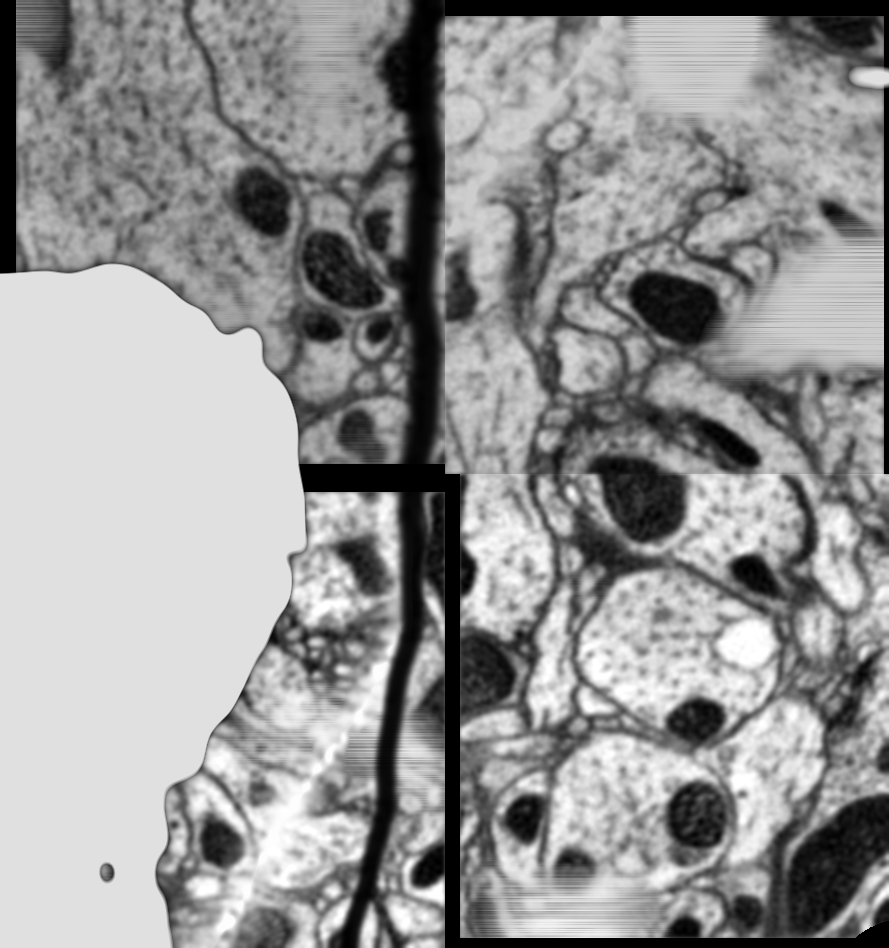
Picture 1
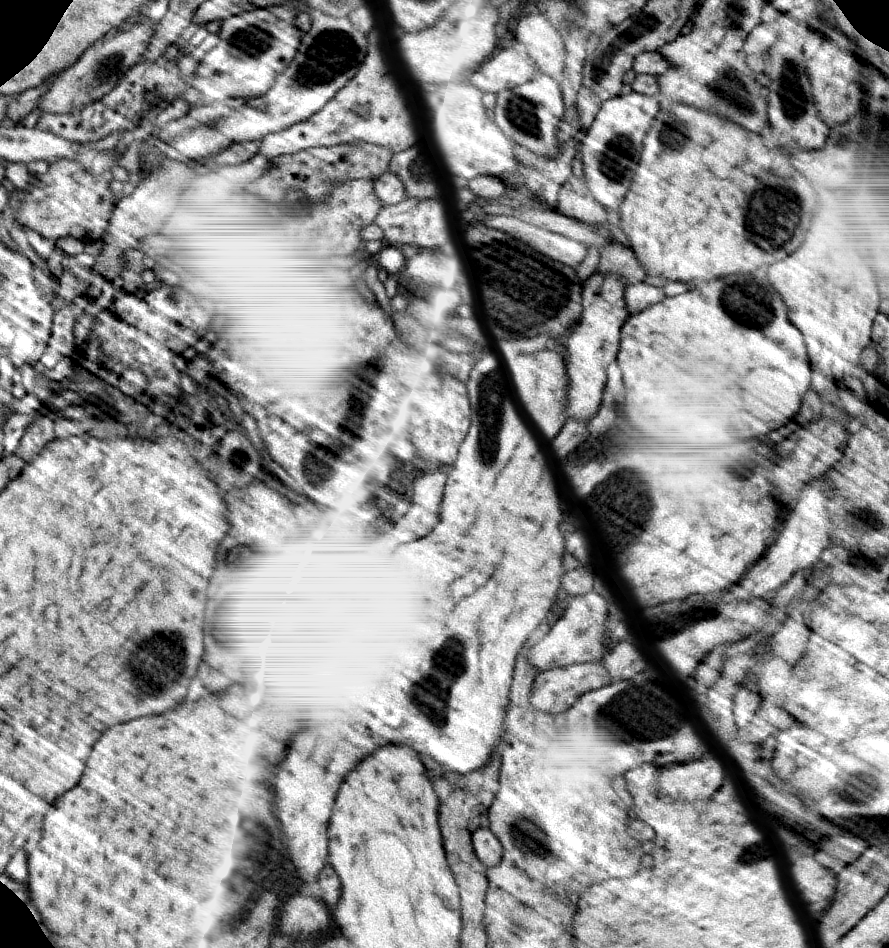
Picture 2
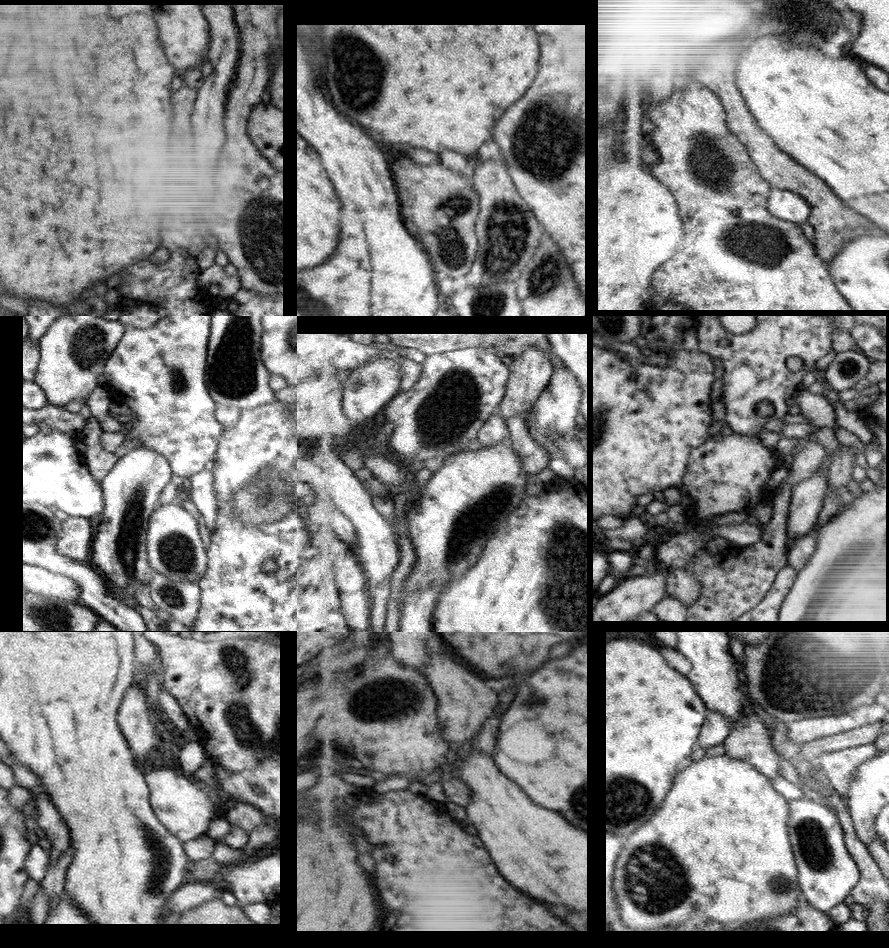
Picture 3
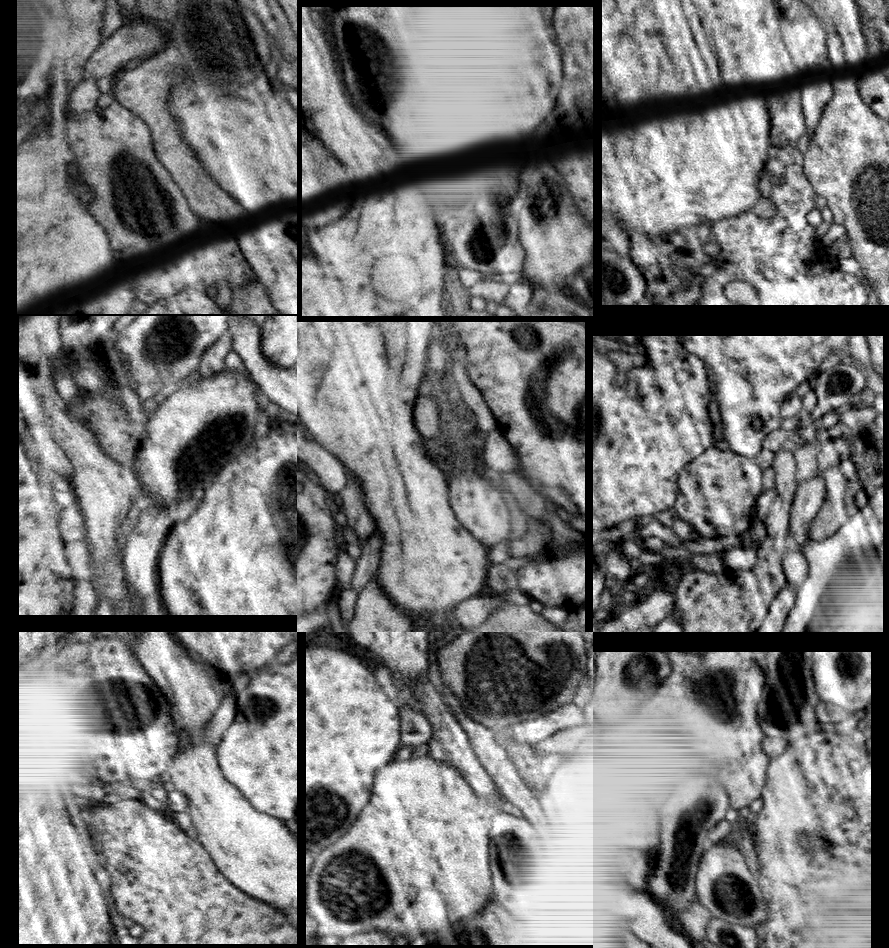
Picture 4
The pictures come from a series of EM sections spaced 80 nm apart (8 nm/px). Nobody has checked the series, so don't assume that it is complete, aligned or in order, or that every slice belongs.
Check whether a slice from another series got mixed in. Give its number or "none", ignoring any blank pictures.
none

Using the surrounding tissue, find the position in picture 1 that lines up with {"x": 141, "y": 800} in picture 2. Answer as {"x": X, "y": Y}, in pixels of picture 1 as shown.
{"x": 281, "y": 59}

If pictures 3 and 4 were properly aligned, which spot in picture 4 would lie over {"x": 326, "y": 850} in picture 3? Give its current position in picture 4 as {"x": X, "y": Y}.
{"x": 54, "y": 860}

